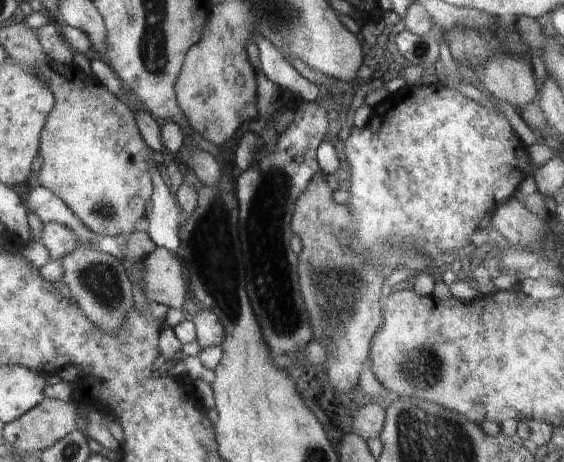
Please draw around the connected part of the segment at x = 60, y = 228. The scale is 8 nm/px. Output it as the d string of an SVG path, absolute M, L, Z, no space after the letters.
M44 222L40 243L48 250L49 258L60 261L80 247L72 228L56 222Z

